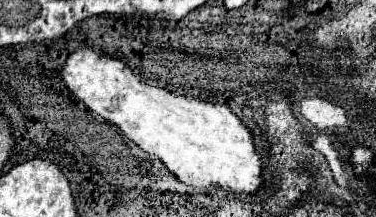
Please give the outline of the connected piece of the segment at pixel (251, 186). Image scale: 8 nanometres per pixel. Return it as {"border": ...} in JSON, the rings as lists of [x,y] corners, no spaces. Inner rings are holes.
{"border":[[[81,48],[73,54],[69,54],[63,72],[61,72],[67,88],[85,102],[87,108],[103,116],[105,120],[117,124],[127,138],[131,138],[135,144],[139,144],[147,154],[157,156],[165,166],[185,184],[193,186],[197,192],[209,192],[209,186],[221,186],[225,190],[231,190],[235,194],[239,192],[255,192],[261,188],[261,162],[253,146],[251,132],[247,126],[225,106],[225,104],[213,104],[203,100],[187,100],[185,96],[171,94],[163,88],[153,88],[141,82],[129,66],[125,66],[121,60],[111,56],[101,56],[93,52],[91,48]]]}

